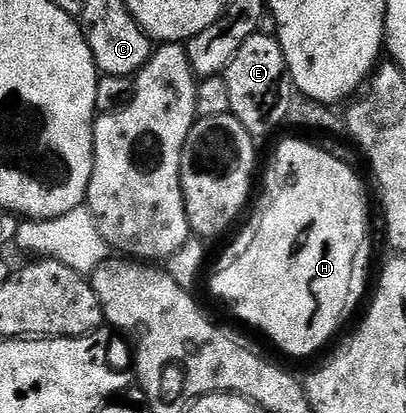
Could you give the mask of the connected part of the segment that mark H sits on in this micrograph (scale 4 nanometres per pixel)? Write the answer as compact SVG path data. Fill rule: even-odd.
M290 138L282 142L274 150L270 158L270 167L266 170L266 187L262 190L262 215L258 218L258 227L254 230L254 239L246 246L246 251L239 258L234 258L210 282L210 290L222 302L230 305L230 310L242 322L263 330L286 354L295 354L298 358L306 358L314 354L334 333L342 322L342 317L354 306L354 301L362 294L366 286L366 265L370 262L370 250L366 247L366 237L370 234L370 214L366 211L366 194L362 191L362 182L358 179L359 171L353 166L336 160L336 156L328 156L321 145L301 142L298 138Z

